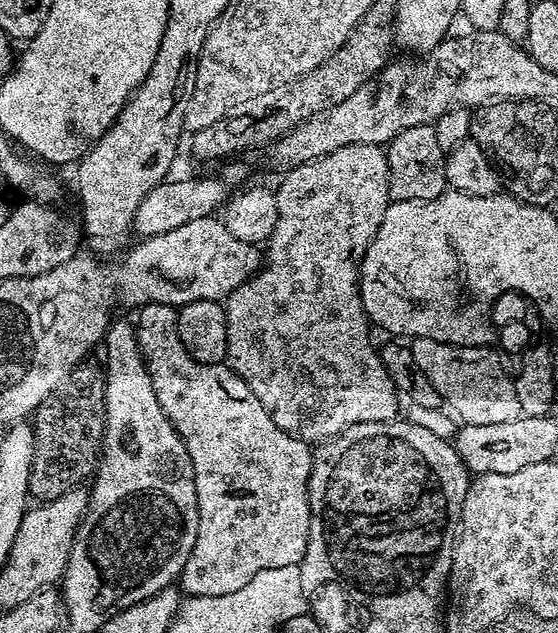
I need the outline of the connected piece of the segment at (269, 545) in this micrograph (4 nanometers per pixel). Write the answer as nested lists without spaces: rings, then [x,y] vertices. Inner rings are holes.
[[[145,305],[138,310],[139,321],[135,337],[139,341],[139,350],[143,356],[143,362],[147,365],[147,374],[153,385],[153,391],[157,395],[157,403],[161,405],[161,411],[170,419],[173,427],[181,435],[185,447],[189,451],[189,459],[193,463],[195,472],[195,486],[197,487],[197,511],[199,522],[197,523],[197,543],[193,543],[193,551],[183,568],[181,578],[181,589],[187,597],[212,597],[213,595],[229,595],[233,591],[241,591],[253,575],[257,575],[266,569],[273,567],[289,567],[298,565],[305,555],[305,547],[309,543],[309,527],[311,526],[311,508],[309,507],[309,475],[311,474],[311,462],[313,460],[313,449],[308,442],[302,441],[299,437],[289,435],[273,423],[269,411],[261,407],[261,399],[249,391],[249,383],[241,379],[226,364],[206,365],[200,361],[194,361],[185,351],[181,343],[181,335],[177,335],[177,319],[179,314],[174,305]]]

